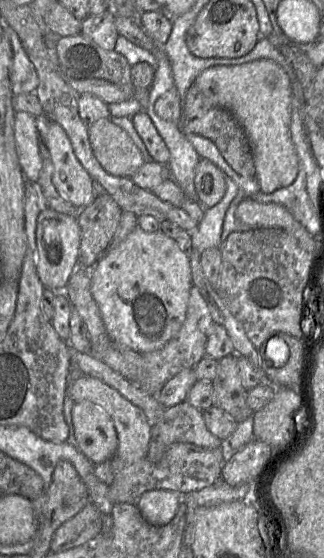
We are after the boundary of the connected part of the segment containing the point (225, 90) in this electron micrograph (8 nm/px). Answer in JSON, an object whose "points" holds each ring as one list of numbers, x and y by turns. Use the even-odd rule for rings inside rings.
{"points":[[271,60,214,66,194,83,216,106,230,112,243,128,253,153,256,179,264,193,291,185,298,174,298,154,291,139,292,85,285,70]]}

